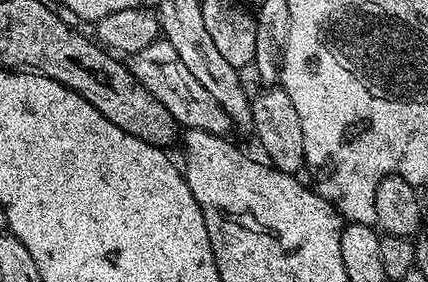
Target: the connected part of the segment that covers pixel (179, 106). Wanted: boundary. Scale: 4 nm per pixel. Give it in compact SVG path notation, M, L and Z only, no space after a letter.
M160 38L152 42L152 46L129 57L128 67L131 74L157 100L164 102L168 114L172 114L175 125L183 129L204 130L217 136L226 136L231 131L229 114L219 106L216 98L212 98L212 94L208 94L208 90L204 90L204 86L200 86L200 82L196 82L193 74L188 74L188 66L184 66L184 61L176 54L176 50L172 50L172 46L166 39Z

